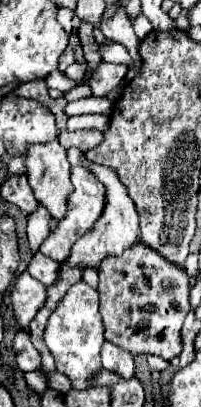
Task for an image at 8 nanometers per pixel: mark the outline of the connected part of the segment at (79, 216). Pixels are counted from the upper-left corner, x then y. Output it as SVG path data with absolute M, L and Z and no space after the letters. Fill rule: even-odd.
M81 166L73 168L71 182L73 182L73 194L69 196L69 202L67 202L67 216L59 220L59 230L51 232L41 244L41 254L47 254L51 260L65 260L67 250L71 250L71 244L75 244L79 236L93 230L95 222L101 218L103 208L105 208L105 186L89 170Z

